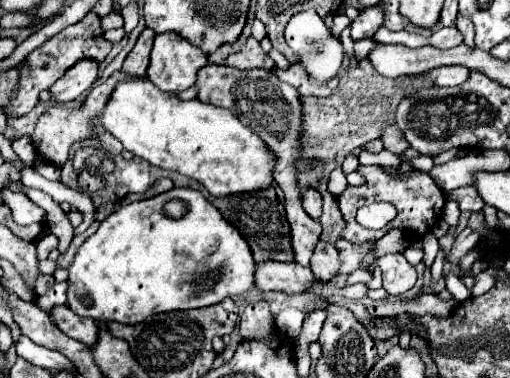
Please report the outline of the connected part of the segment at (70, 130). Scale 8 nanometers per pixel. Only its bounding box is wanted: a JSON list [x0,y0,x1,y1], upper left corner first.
[32,72,134,166]

